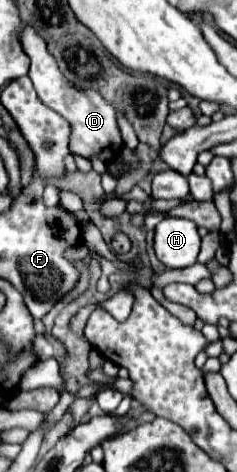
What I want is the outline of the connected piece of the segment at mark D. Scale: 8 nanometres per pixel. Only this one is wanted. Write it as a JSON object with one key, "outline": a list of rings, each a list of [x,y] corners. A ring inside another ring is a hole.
{"outline":[[[22,25],[18,37],[20,37],[20,45],[22,45],[24,53],[30,57],[28,77],[32,79],[38,97],[42,99],[44,105],[54,109],[58,115],[62,115],[70,123],[70,129],[72,129],[72,133],[70,133],[70,151],[74,155],[94,159],[98,151],[112,145],[114,153],[118,153],[120,147],[122,147],[122,137],[120,137],[120,129],[118,129],[118,123],[116,123],[114,107],[110,107],[110,103],[106,103],[102,99],[102,95],[98,95],[98,93],[94,93],[90,89],[76,89],[62,75],[62,71],[58,69],[56,59],[48,53],[46,41],[32,27]]]}

